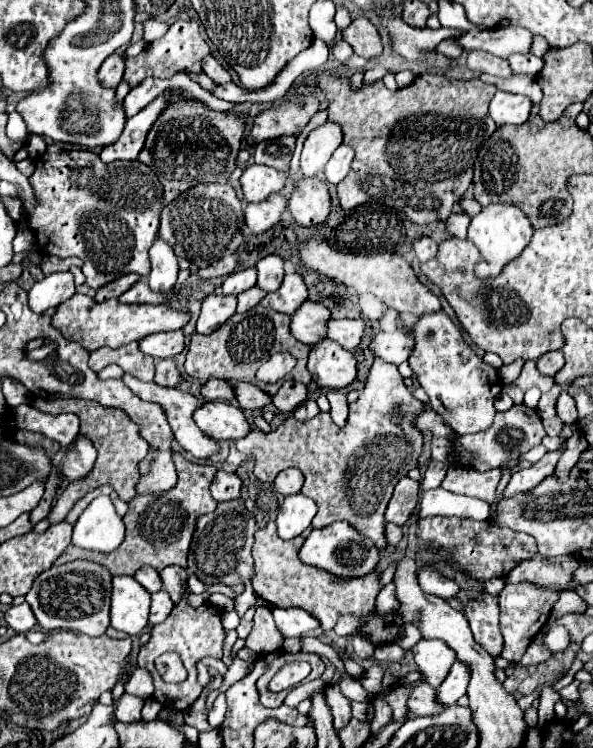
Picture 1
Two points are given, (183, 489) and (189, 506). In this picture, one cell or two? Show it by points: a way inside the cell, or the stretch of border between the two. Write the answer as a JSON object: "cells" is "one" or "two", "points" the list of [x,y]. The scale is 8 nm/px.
{"cells":"one","points":[[191,496]]}

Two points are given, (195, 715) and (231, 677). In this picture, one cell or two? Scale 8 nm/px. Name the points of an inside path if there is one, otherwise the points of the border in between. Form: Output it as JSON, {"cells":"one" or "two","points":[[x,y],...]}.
{"cells":"two","points":[[208,714],[206,713],[207,698],[212,692],[216,691],[221,687],[221,681]]}

